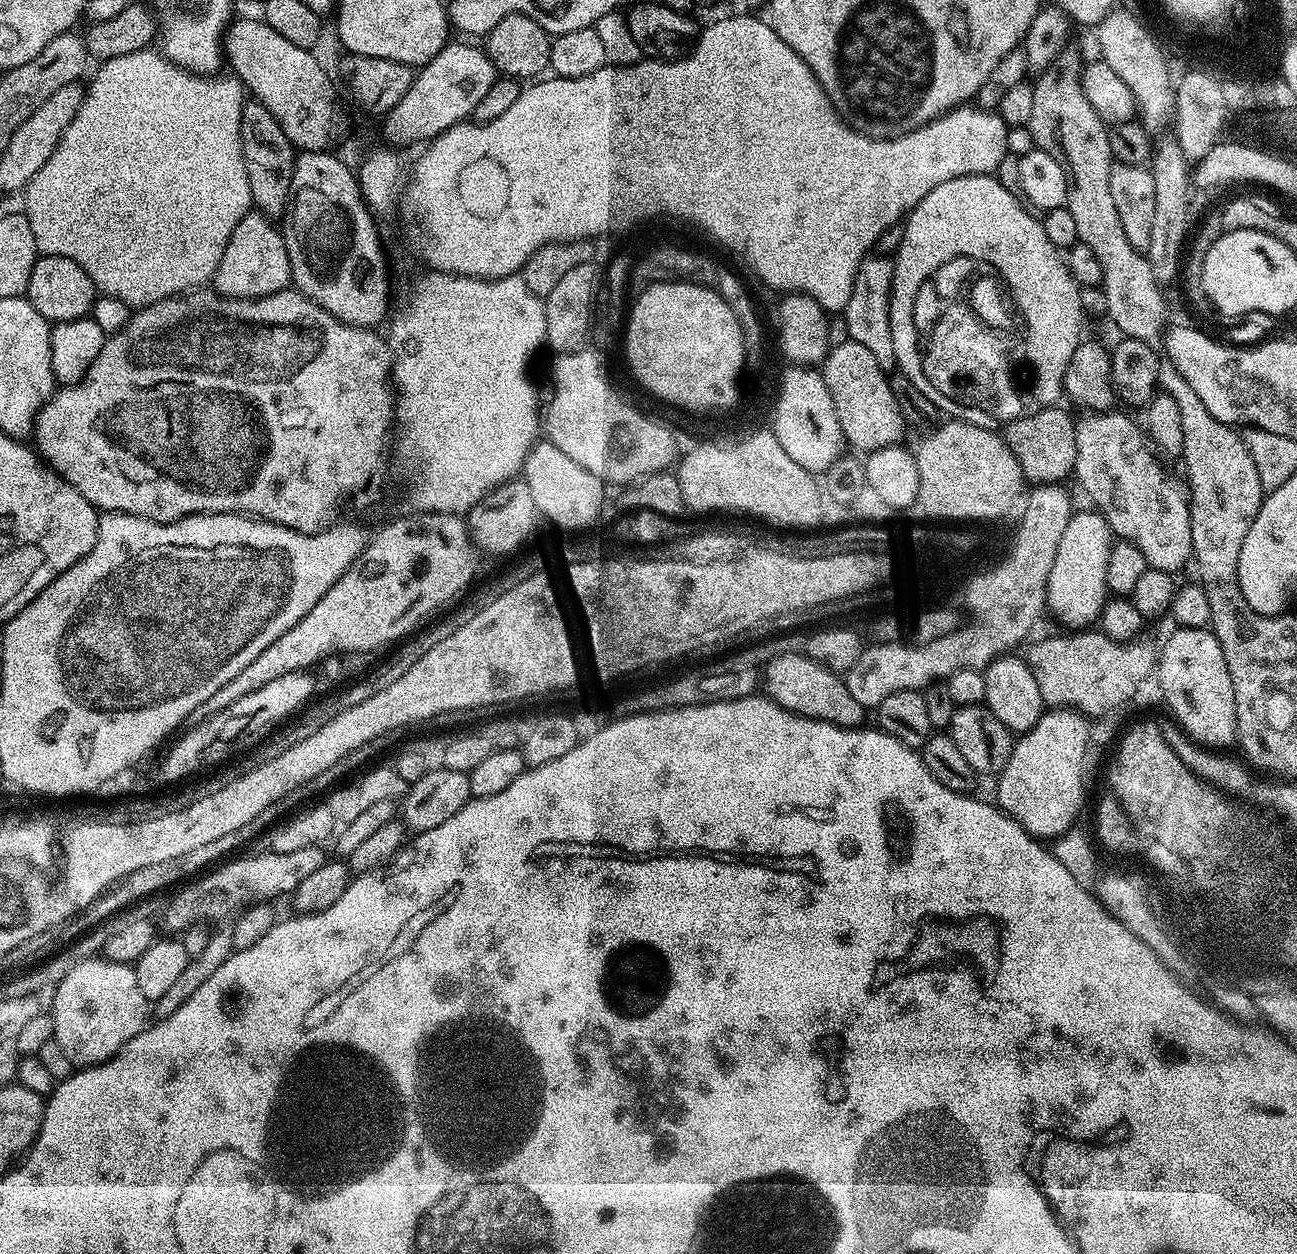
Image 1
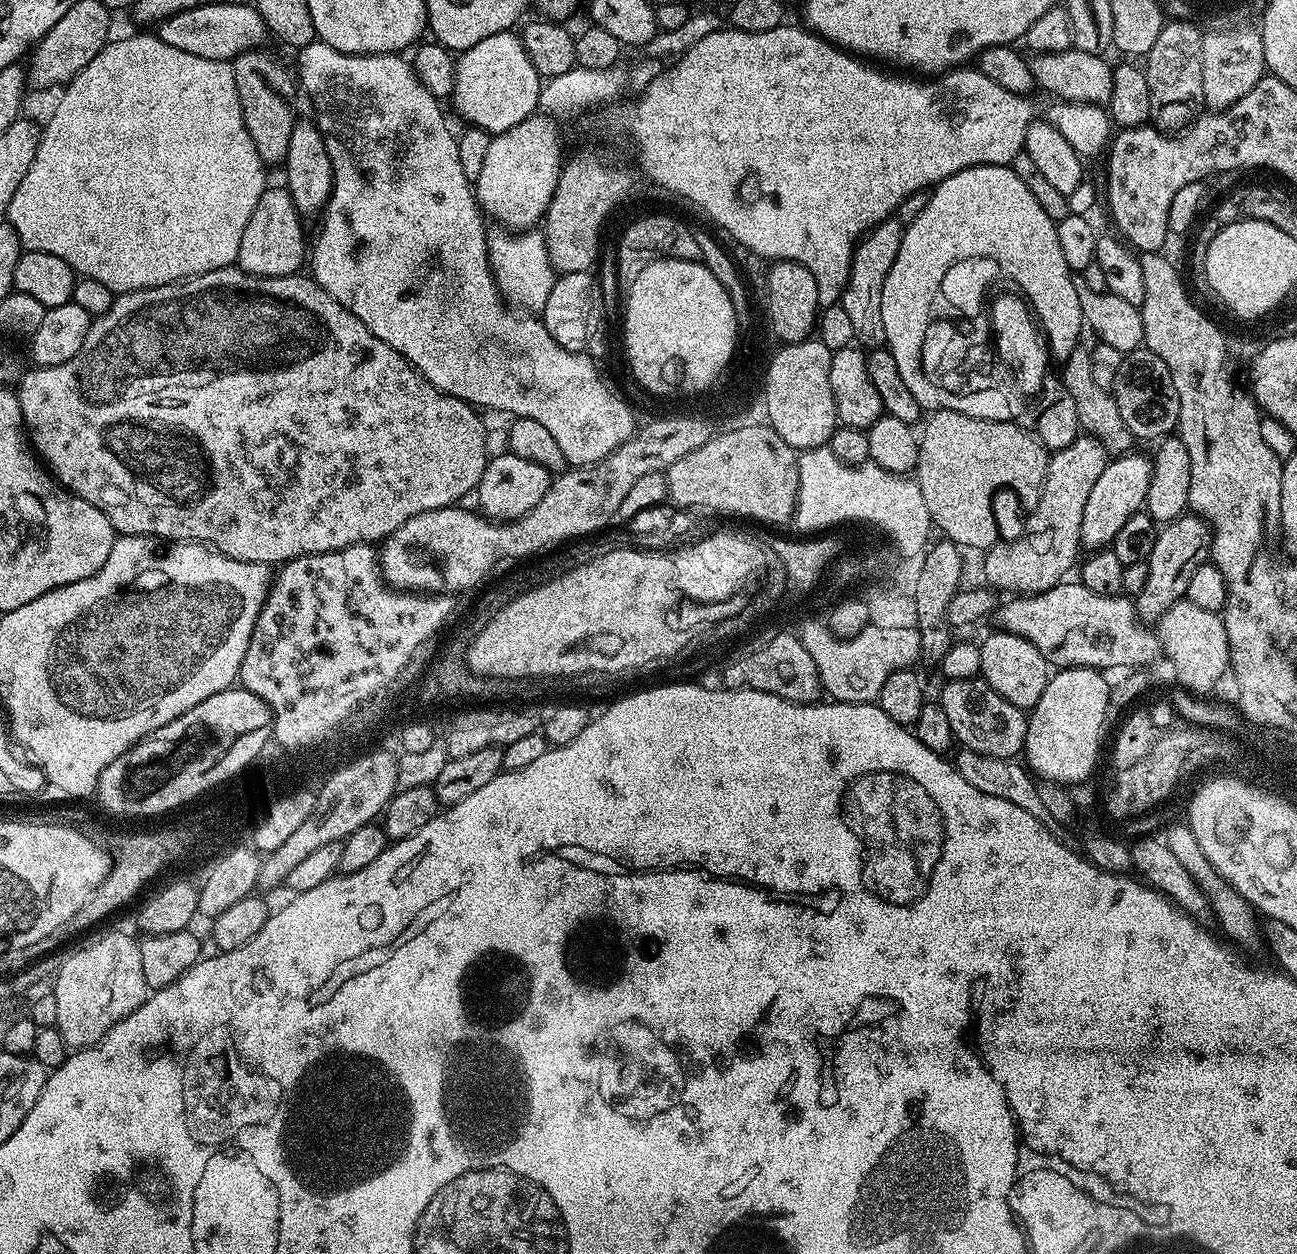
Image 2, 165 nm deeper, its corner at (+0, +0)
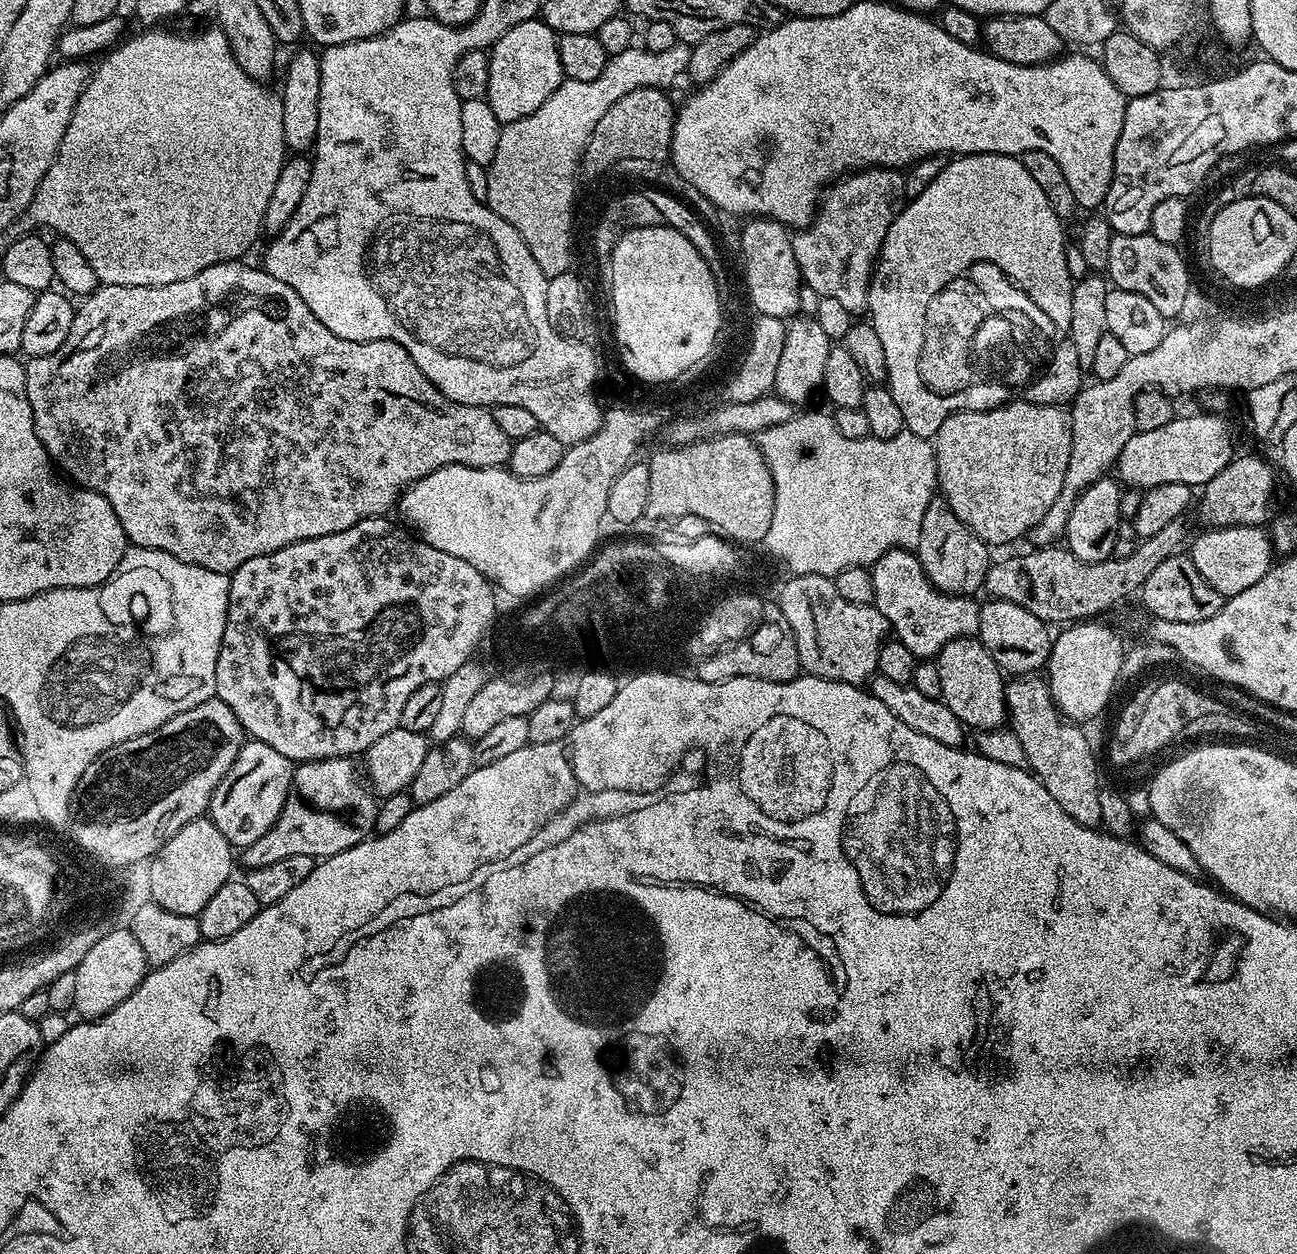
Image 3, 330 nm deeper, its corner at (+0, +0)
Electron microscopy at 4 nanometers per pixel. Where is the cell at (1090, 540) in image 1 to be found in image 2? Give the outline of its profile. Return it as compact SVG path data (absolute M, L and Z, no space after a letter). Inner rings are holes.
M1133 450L1109 459L1102 470L1102 475L1098 477L1098 482L1094 482L1094 487L1090 490L1090 499L1086 502L1086 511L1082 514L1080 542L1085 549L1107 549L1114 534L1122 530L1126 518L1130 518L1130 514L1145 507L1147 491L1150 490L1153 461L1148 456L1139 456L1138 452Z

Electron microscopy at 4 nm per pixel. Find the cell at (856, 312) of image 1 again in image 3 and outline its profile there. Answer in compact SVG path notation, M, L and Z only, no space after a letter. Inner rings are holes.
M865 168L851 173L833 183L825 191L815 220L807 228L801 228L792 236L794 258L798 258L800 279L817 297L834 298L846 310L860 314L868 306L868 283L872 280L872 270L880 247L896 220L902 207L904 172L895 168Z

